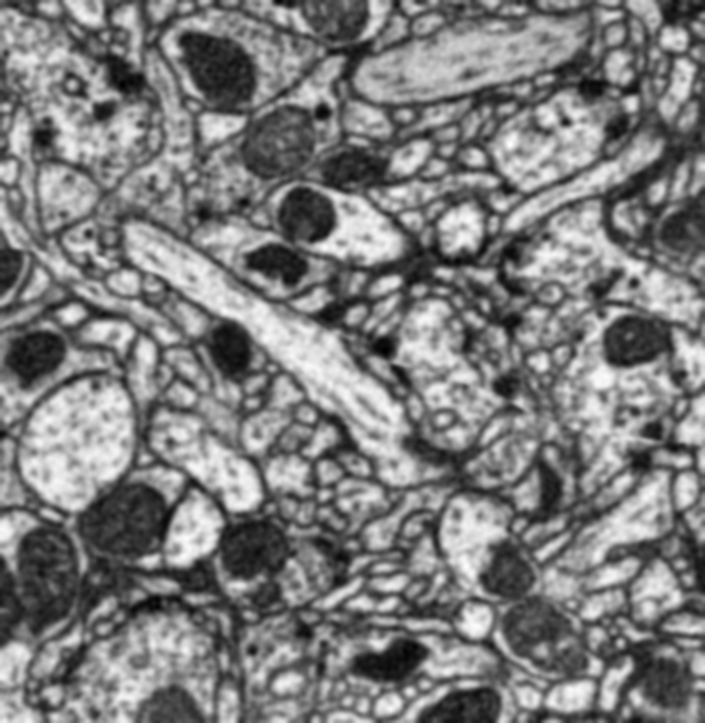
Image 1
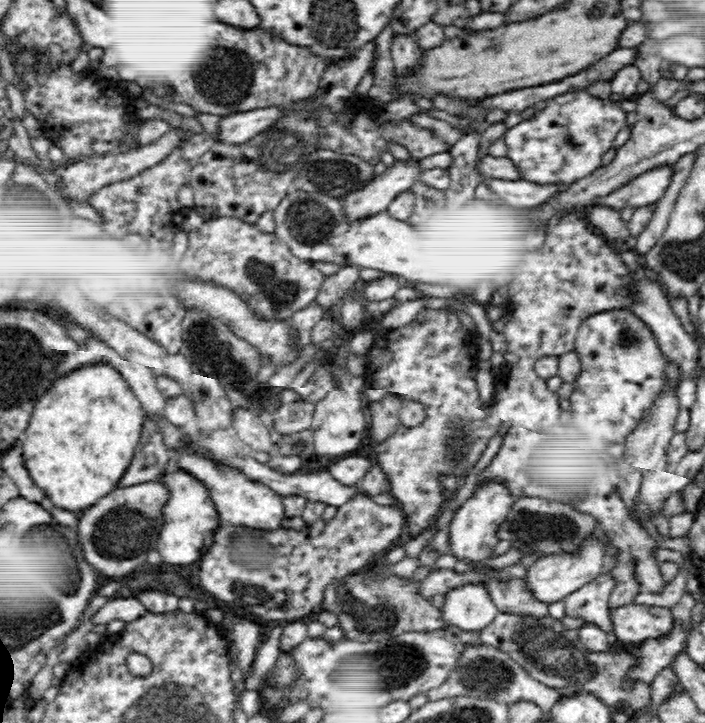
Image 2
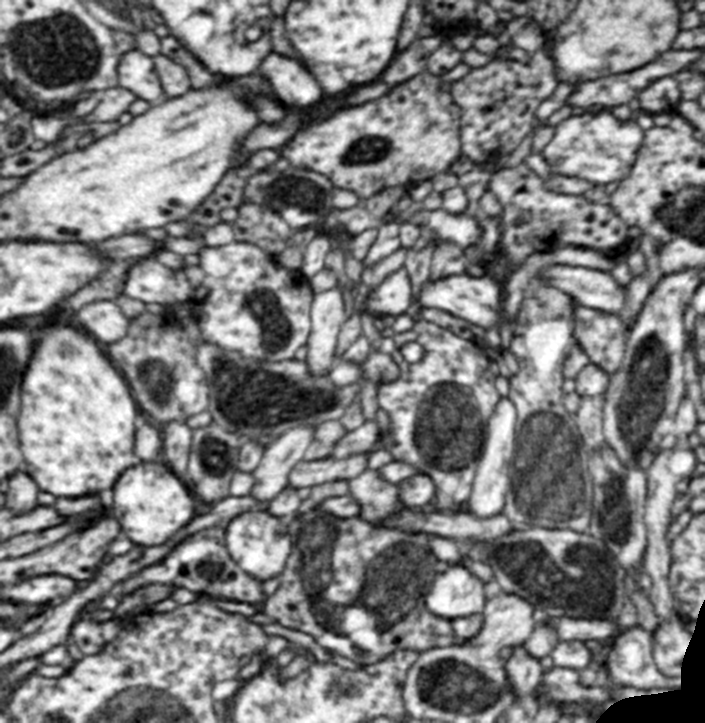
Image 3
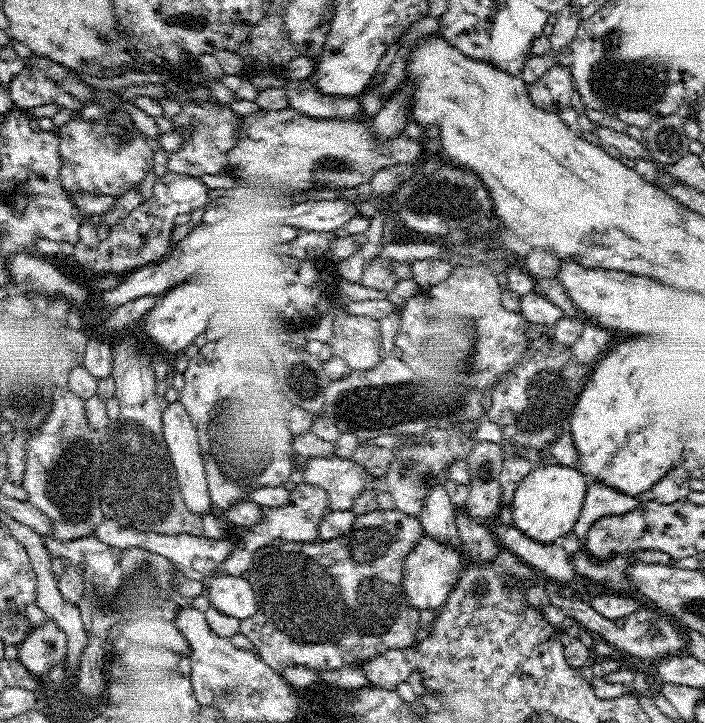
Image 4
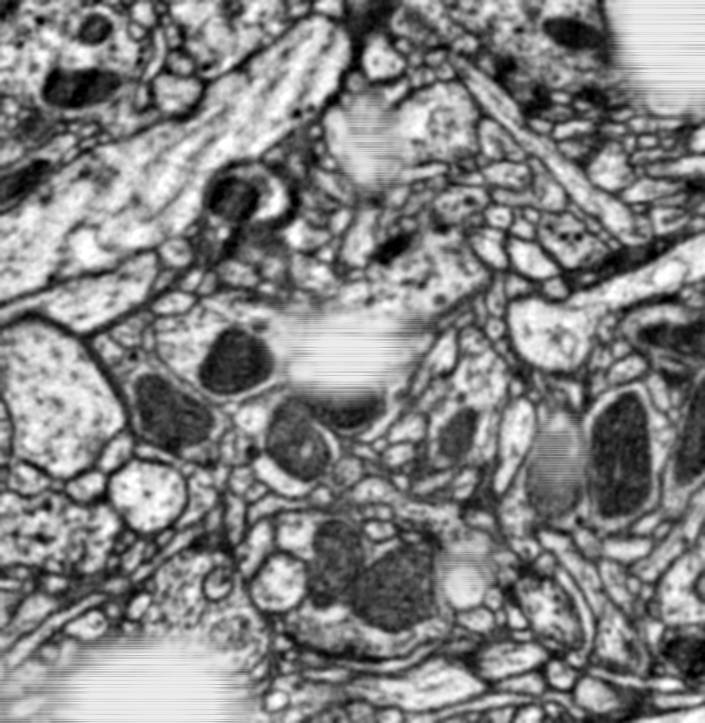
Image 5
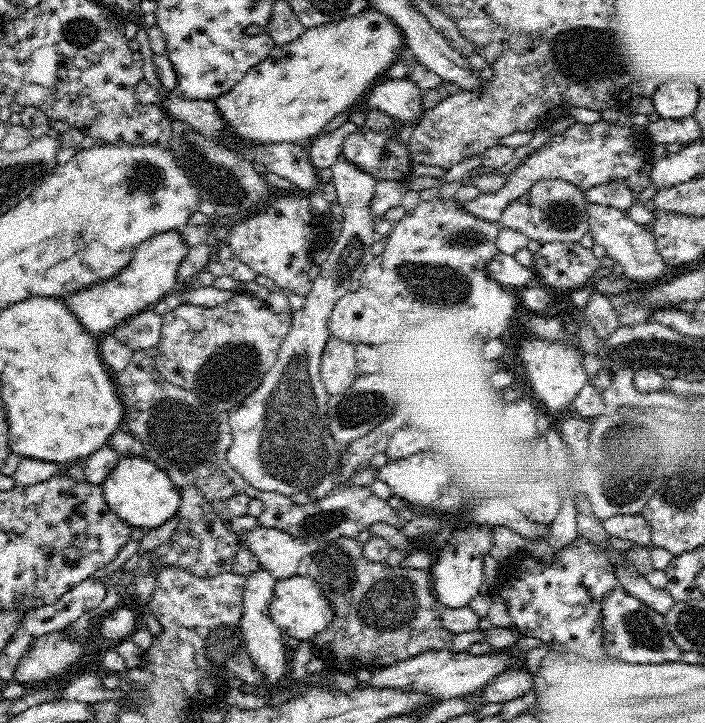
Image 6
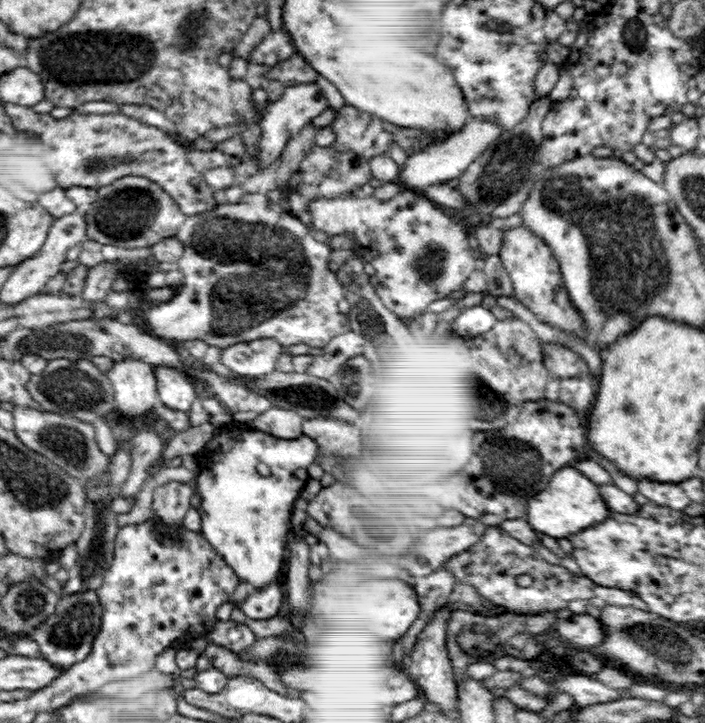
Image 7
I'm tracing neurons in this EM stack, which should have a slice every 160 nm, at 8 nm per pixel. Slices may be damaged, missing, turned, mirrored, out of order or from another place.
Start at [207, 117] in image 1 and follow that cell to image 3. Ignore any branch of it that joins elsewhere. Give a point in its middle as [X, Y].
[407, 134]

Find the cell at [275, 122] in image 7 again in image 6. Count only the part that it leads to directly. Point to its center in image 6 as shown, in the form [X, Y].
[402, 100]

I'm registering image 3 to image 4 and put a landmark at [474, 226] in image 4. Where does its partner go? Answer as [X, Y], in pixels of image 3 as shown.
[241, 220]

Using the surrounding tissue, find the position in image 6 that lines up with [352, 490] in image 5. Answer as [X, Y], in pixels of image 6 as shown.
[343, 495]

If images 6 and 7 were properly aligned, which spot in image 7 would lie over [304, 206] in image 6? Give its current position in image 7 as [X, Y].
[397, 213]

